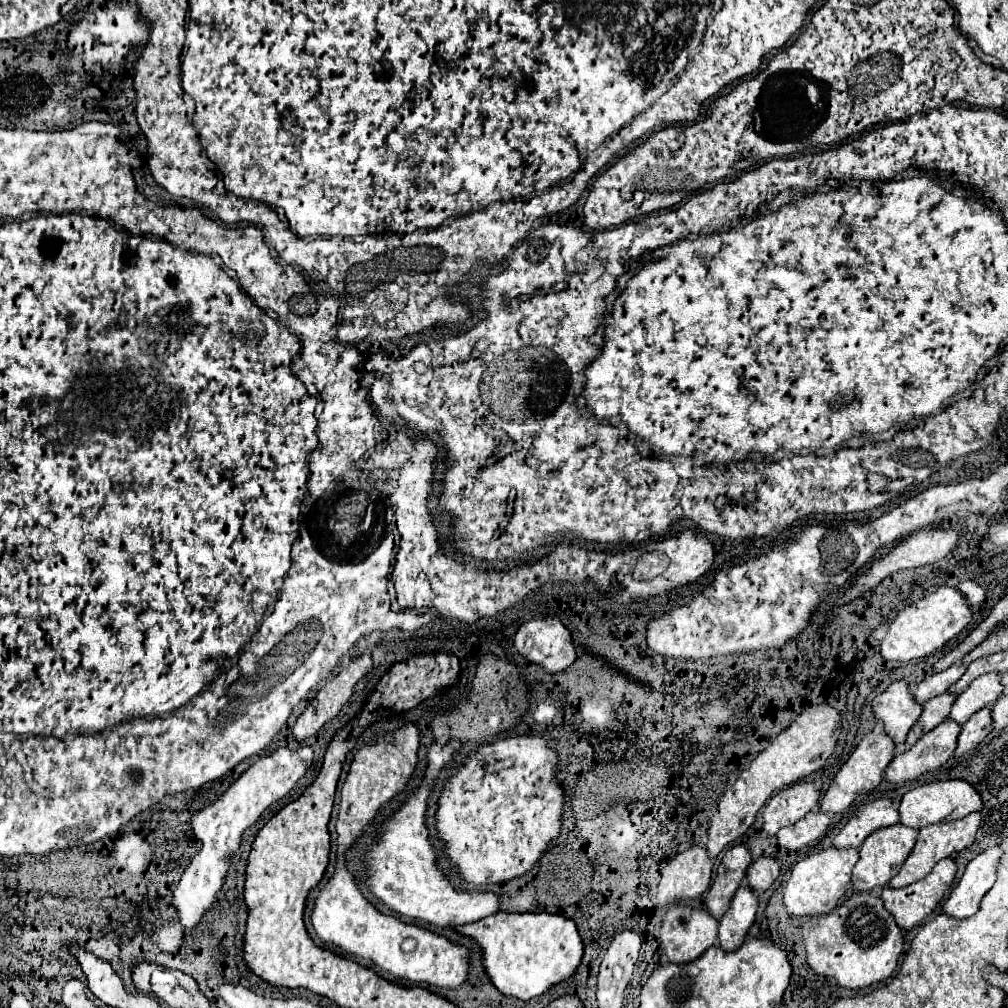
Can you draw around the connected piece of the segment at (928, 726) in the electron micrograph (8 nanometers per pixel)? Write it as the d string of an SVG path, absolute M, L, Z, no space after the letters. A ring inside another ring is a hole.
M941 694L941 696L935 696L931 698L929 702L923 704L923 714L919 716L919 720L915 722L915 726L909 730L907 734L907 740L905 740L905 748L911 748L925 732L933 730L935 726L939 726L947 716L949 716L949 710L955 702L955 694Z

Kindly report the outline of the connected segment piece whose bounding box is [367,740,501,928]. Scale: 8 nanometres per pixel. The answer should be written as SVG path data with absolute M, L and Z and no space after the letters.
M451 740L447 746L439 746L435 742L431 744L423 784L419 786L415 796L411 796L407 804L381 826L381 836L367 854L367 870L369 870L367 884L383 904L387 904L391 910L403 916L419 918L435 926L449 926L449 928L483 920L501 910L501 896L497 892L479 892L479 890L467 892L455 888L451 878L439 868L437 852L429 840L429 828L425 822L427 802L439 774L453 766L459 748L461 742L457 740Z

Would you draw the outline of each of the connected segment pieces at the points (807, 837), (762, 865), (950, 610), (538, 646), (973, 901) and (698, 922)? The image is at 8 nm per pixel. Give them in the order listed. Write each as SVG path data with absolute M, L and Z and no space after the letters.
M809 812L797 824L781 828L777 832L779 846L785 848L785 850L801 850L801 848L809 846L811 842L823 838L825 832L827 832L827 828L829 828L829 824L831 824L831 820L829 820L827 814Z
M757 858L749 868L747 868L747 884L753 892L765 892L771 888L771 884L779 876L779 862L773 858Z
M941 586L933 594L927 594L919 602L899 612L889 626L887 636L881 642L881 656L885 660L919 660L941 650L953 636L957 636L973 618L973 612L965 596L957 588Z
M537 616L537 618L521 624L513 642L515 642L517 652L521 652L521 656L525 656L529 662L539 664L549 674L557 674L557 672L569 668L577 658L569 630L555 618Z
M991 846L973 858L961 882L951 892L949 900L943 904L943 912L955 918L969 918L979 910L979 902L993 888L997 880L997 870L1003 858L1003 850L999 846Z
M675 904L661 926L661 944L669 962L689 964L717 944L717 920L703 910Z

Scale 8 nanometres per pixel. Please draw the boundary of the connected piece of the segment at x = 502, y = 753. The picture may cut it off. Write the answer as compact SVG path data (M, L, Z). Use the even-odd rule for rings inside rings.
M515 736L481 746L477 752L469 754L463 768L451 774L451 780L439 798L437 830L439 838L447 844L451 862L457 864L467 882L481 886L517 878L525 874L559 836L563 790L555 780L555 764L557 754L547 748L547 742L541 736Z

